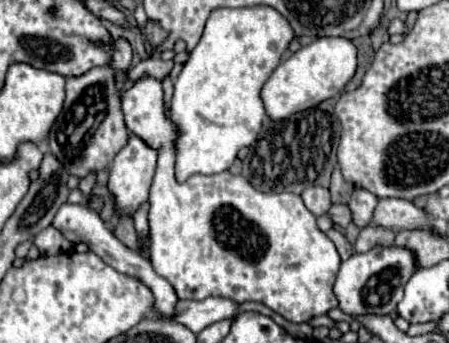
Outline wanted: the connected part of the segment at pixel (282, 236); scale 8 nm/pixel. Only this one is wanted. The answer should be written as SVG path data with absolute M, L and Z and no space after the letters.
M145 78L145 80L135 80L135 86L131 86L125 94L123 94L123 114L125 114L125 124L127 128L141 136L147 144L151 144L153 148L159 150L159 160L157 160L157 172L153 176L153 184L151 184L151 194L149 194L149 230L151 230L151 246L149 246L149 260L155 268L155 272L159 276L165 276L173 288L177 288L177 296L181 300L205 300L209 296L229 296L231 300L253 300L253 302L261 302L265 306L269 306L271 310L275 310L277 314L281 314L285 320L289 322L309 322L313 316L325 316L331 308L337 308L337 298L333 294L333 284L341 266L341 258L337 254L335 244L331 242L331 238L319 230L317 226L317 216L313 212L309 212L301 200L299 194L295 192L263 192L259 188L255 188L245 176L235 176L231 172L219 172L219 174L211 174L211 176L191 176L187 182L179 184L175 180L173 174L173 164L175 164L175 138L177 138L177 130L175 124L163 114L163 90L161 90L161 82L155 78Z

